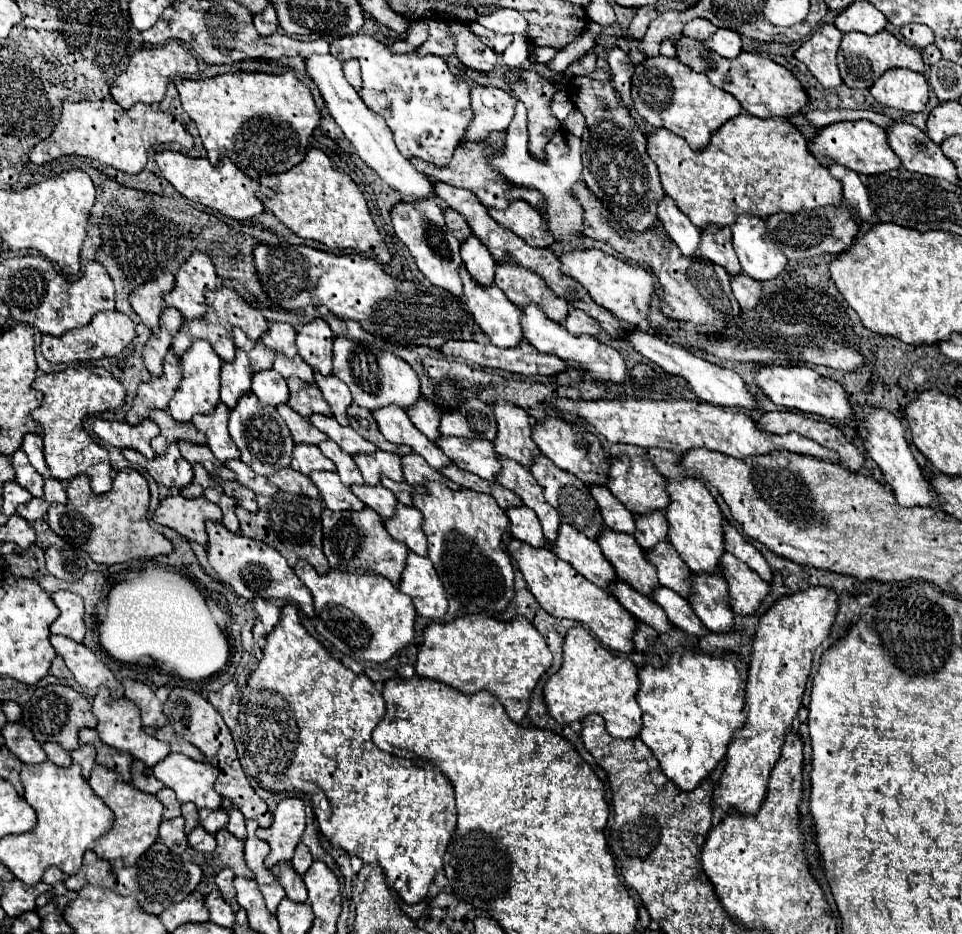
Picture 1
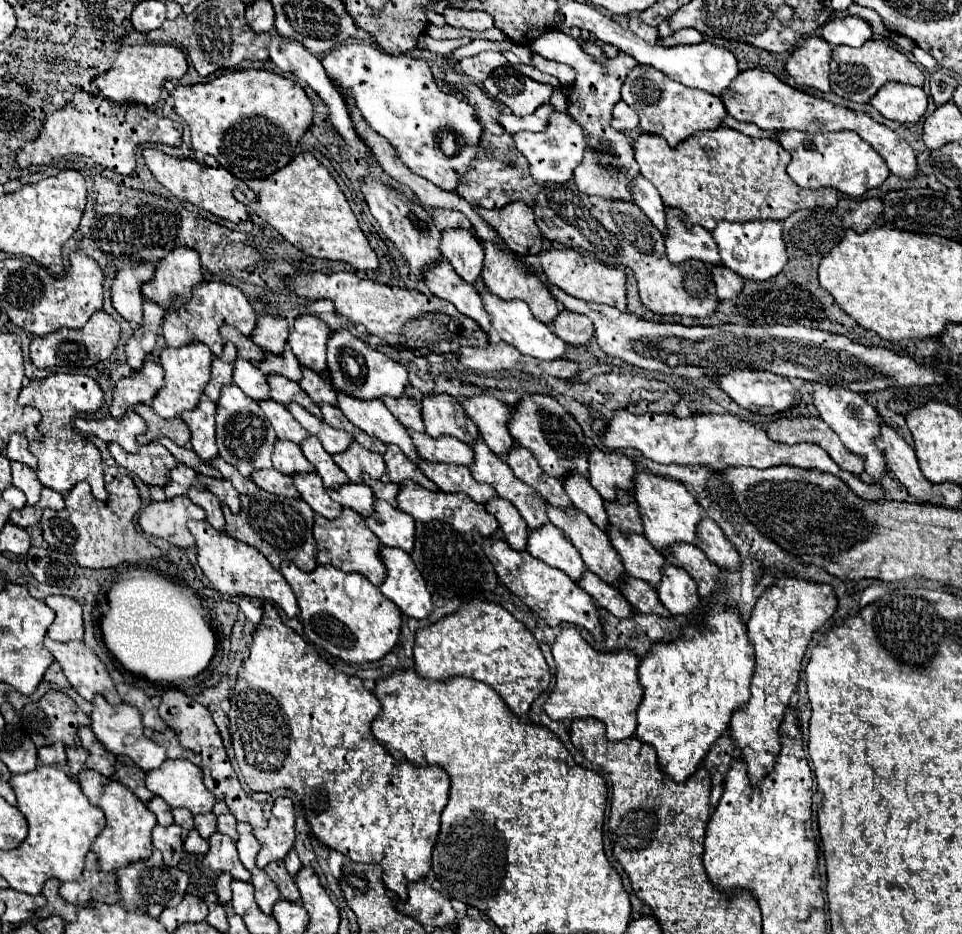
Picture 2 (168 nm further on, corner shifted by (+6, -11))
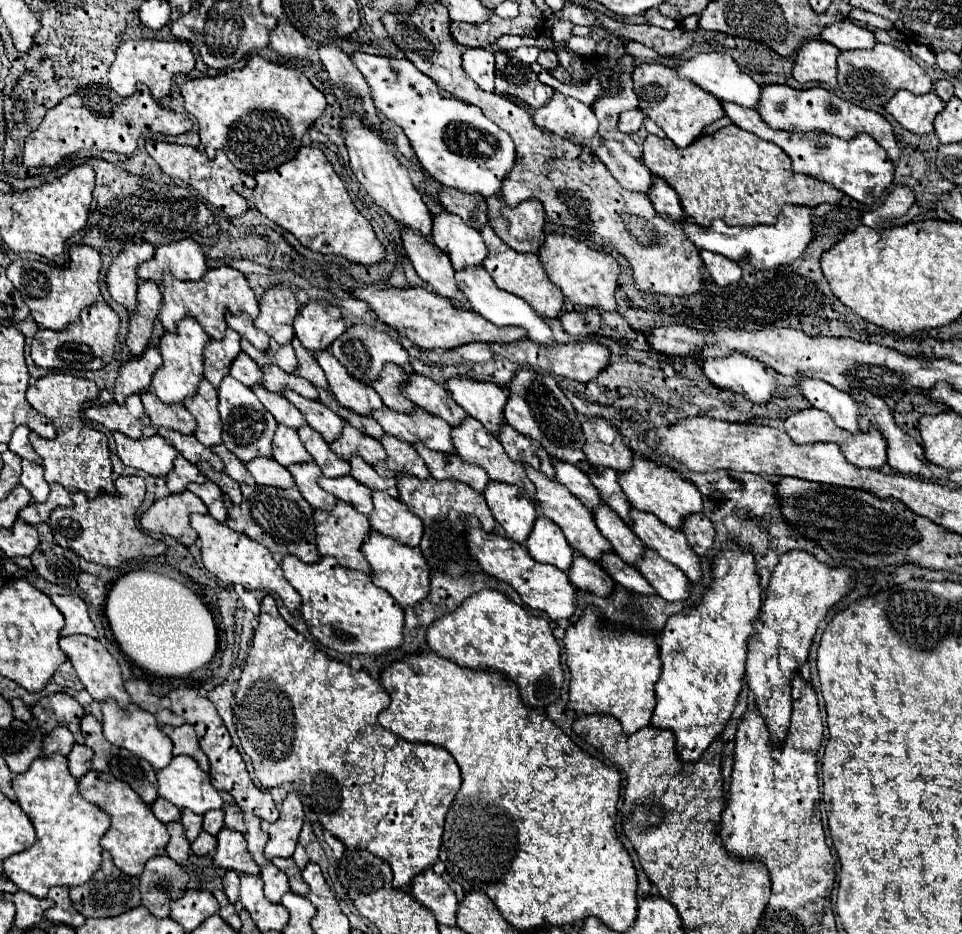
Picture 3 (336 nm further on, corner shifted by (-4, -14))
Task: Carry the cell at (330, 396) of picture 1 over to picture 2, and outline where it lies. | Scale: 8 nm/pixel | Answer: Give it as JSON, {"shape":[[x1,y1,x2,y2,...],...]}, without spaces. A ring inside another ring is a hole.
{"shape":[[302,367,302,375,304,377,300,381,300,387,310,395,310,399,316,405,322,405,322,403,336,405,336,391,328,381,324,381,318,373,314,373,312,369,306,369,306,367]]}

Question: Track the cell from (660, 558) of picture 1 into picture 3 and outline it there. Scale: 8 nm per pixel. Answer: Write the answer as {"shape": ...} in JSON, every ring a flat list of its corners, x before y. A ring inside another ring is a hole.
{"shape":[[602,502,598,508,590,512,594,514,594,522,602,532,602,536,612,544,612,550,616,550,616,554,624,562,634,566,644,550,642,540,638,540,638,536,630,530,630,526,606,502]]}

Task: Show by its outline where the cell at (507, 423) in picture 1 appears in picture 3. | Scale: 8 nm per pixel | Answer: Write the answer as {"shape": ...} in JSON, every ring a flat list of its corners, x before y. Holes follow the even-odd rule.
{"shape":[[454,376,444,384,446,392,462,406,472,418,484,424,492,434,498,434,500,424,504,422,504,404,508,392,492,382,476,382,466,376]]}

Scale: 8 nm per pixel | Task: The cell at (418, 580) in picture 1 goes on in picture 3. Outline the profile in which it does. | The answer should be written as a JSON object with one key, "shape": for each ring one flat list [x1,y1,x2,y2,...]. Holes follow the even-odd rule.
{"shape":[[370,530,366,540,362,542,362,554,366,556,370,568,372,568,372,582,386,590,402,608,416,606,420,600,428,596,430,590,430,568,420,552,420,548,410,548,406,544,398,544,398,540,390,540,388,536,382,536,380,532]]}

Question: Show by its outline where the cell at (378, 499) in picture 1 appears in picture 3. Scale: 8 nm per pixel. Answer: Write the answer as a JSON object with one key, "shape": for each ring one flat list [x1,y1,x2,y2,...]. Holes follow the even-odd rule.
{"shape":[[342,476,342,478,320,478,320,486,334,494,338,500,344,500,352,504,360,514,370,514,372,512,372,490,366,488,364,484,358,484,352,476]]}

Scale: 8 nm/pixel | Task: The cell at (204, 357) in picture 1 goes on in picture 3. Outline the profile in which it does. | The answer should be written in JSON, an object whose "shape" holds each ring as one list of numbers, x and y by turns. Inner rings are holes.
{"shape":[[180,320,178,322,178,332,164,332,160,338,160,354,164,358,162,368,154,372,152,376,152,390,164,404,180,404,184,398,194,396,200,380,202,380,202,370,204,370,204,346,208,342,208,334,202,330,202,326,192,320]]}

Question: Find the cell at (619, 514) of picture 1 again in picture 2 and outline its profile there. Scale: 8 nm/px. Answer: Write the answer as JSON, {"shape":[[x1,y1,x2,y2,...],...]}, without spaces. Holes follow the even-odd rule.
{"shape":[[570,475,564,479,564,489,568,493,568,497,572,499,572,503,584,511,592,523,596,523,602,531,608,531,608,513,604,507,604,499,600,497,600,493,590,485,588,479,584,479,582,475]]}

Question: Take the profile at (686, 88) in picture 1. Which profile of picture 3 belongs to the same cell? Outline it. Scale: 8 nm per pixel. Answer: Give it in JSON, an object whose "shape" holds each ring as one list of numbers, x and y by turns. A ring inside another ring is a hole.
{"shape":[[648,62,636,66,632,72,632,80,634,92,640,98,640,108,648,112,648,116,666,132,666,136,678,148,686,148,688,144,692,144,708,124,724,116,724,110,716,96,710,96,708,92,702,92,702,88,698,88,696,84,682,80,672,68,664,64]]}

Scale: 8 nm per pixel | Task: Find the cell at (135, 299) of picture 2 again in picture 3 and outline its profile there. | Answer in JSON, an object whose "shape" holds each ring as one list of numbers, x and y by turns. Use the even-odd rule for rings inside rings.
{"shape":[[130,244,126,246,108,266,106,270,106,284,110,296,122,304,128,312,136,308,136,290,138,290,138,276,136,268,138,264,150,260,154,254,152,244]]}

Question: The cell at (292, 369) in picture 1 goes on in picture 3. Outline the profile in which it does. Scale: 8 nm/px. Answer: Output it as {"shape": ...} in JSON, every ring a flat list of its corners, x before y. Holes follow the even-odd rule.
{"shape":[[246,338,240,340,242,352,246,352,258,366,280,366,284,372,294,372,298,360,294,354,294,348,290,344,278,344,276,340,270,340,270,346,266,350,258,350,254,348]]}

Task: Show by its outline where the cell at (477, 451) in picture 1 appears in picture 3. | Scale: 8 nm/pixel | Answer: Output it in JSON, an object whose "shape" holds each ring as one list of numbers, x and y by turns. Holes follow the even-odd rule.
{"shape":[[414,406,410,414,394,412,392,408,380,408,374,412,374,420,384,428,384,432,394,434,404,442,422,442,430,450,452,454,454,446,450,440,450,424,446,424,438,416,430,416,422,412,422,408]]}

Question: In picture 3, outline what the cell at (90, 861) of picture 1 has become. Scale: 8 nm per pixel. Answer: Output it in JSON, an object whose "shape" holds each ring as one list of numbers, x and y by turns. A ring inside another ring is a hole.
{"shape":[[104,850,102,852,102,866,100,870,82,886,72,886,70,888,70,900,74,908,84,916,84,918,108,918,108,916,118,916,122,912,128,912,136,906,140,906,140,890,138,890,138,878,126,876,120,872,110,854]]}

